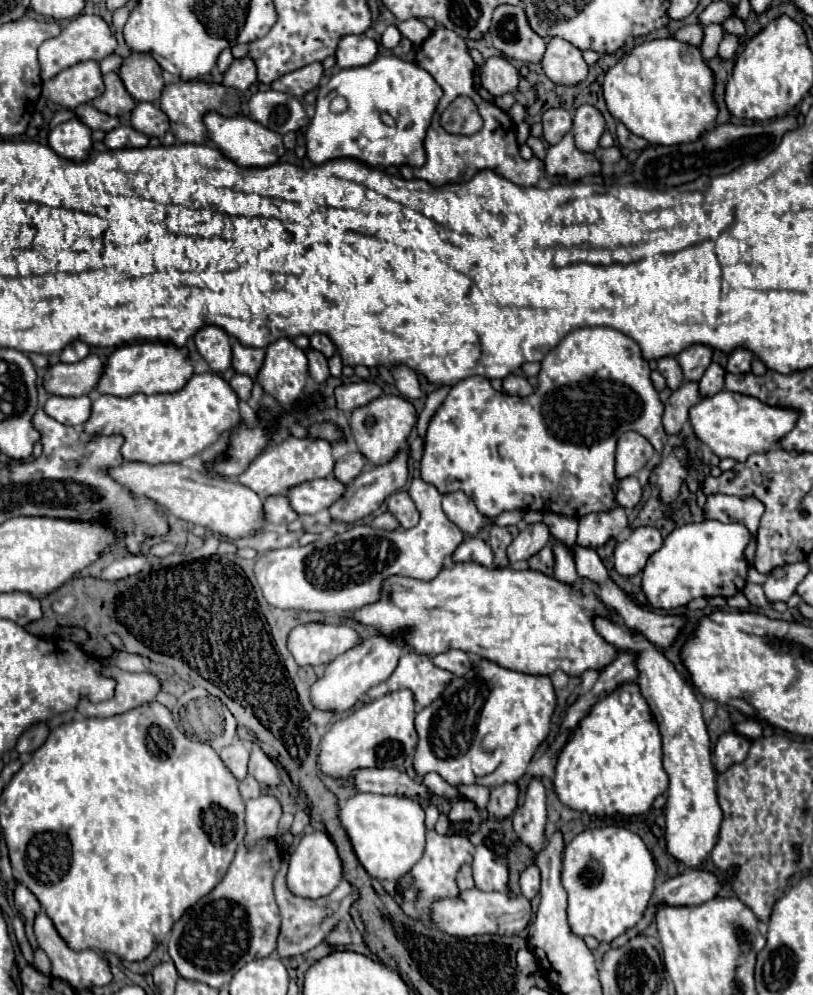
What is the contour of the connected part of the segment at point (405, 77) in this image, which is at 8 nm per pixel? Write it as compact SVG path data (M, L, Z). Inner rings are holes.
M377 56L367 66L339 70L329 78L327 84L319 88L315 116L305 134L307 158L313 164L323 164L337 158L353 158L373 168L399 164L421 166L425 164L423 138L441 96L441 86L429 72L397 56ZM375 74L379 78L377 86L369 80L375 78ZM335 96L343 96L347 100L347 110L339 114L329 110L329 104ZM379 112L393 116L395 126L381 124Z

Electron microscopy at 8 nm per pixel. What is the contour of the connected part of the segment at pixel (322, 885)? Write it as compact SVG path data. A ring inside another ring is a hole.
M313 832L305 834L295 846L291 860L289 860L289 874L287 874L287 886L295 896L303 898L321 898L333 892L333 888L341 882L343 878L343 866L341 858L337 854L337 848L333 840L325 832Z

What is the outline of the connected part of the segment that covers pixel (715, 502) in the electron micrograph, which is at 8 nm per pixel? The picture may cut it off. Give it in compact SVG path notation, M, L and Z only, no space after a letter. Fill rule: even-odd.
M713 494L707 498L705 506L705 516L715 518L721 522L741 522L749 528L751 534L757 532L759 520L765 512L765 506L759 498L737 498L737 496L727 496L727 494Z

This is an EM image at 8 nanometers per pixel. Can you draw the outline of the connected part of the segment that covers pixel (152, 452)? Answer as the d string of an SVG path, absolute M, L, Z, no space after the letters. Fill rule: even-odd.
M193 374L181 392L173 394L133 394L129 398L101 394L91 404L91 416L83 430L93 436L123 436L123 460L137 460L147 464L183 462L211 444L223 432L229 432L241 422L237 396L231 386L217 374Z

